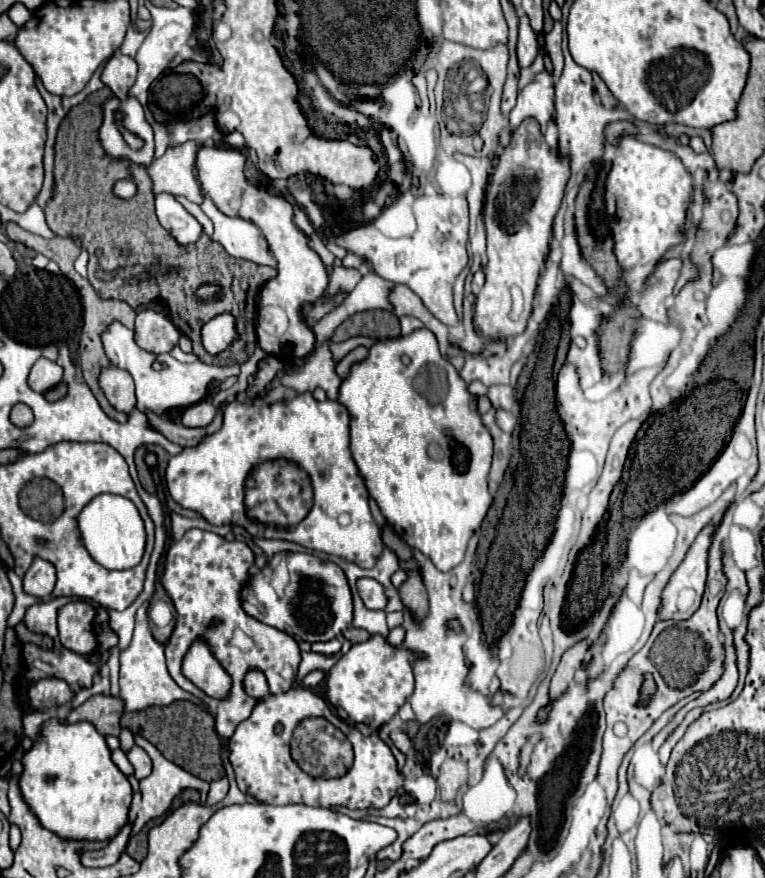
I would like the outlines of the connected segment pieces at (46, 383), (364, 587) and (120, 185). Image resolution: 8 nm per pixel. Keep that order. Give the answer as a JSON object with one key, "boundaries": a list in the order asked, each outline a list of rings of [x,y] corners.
{"boundaries":[[[[41,356],[33,364],[27,382],[29,382],[29,386],[35,392],[41,392],[43,394],[43,392],[55,388],[61,382],[61,378],[63,378],[63,368],[57,362],[51,362],[51,360],[47,360],[47,358]]],[[[371,578],[357,580],[357,590],[359,590],[359,596],[361,596],[363,604],[369,610],[383,610],[387,606],[385,588],[377,580],[371,580]]],[[[125,178],[125,180],[117,180],[115,186],[113,186],[113,192],[123,198],[123,200],[129,200],[137,194],[137,186],[133,182],[133,178]]]]}

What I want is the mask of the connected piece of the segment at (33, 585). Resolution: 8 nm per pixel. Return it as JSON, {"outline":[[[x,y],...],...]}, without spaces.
{"outline":[[[37,556],[23,578],[23,588],[27,594],[33,594],[33,596],[47,600],[55,588],[55,580],[57,580],[55,566]]]}

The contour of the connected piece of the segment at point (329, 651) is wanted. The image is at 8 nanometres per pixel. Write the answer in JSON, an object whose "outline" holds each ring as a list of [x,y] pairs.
{"outline":[[[329,640],[329,642],[315,642],[313,644],[313,650],[319,652],[319,654],[325,654],[325,656],[333,656],[341,650],[341,642],[339,640]]]}

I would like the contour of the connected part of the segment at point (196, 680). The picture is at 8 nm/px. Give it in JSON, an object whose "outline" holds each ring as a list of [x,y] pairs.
{"outline":[[[205,640],[195,642],[189,648],[189,652],[185,654],[183,674],[211,698],[223,700],[223,698],[229,696],[231,678],[227,676],[227,680],[221,682],[221,676],[223,676],[221,664],[215,660],[215,656],[211,654]]]}

